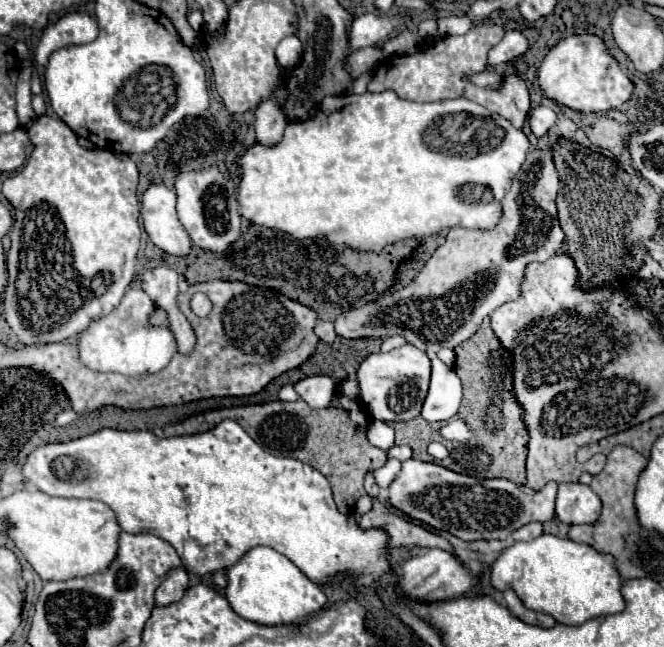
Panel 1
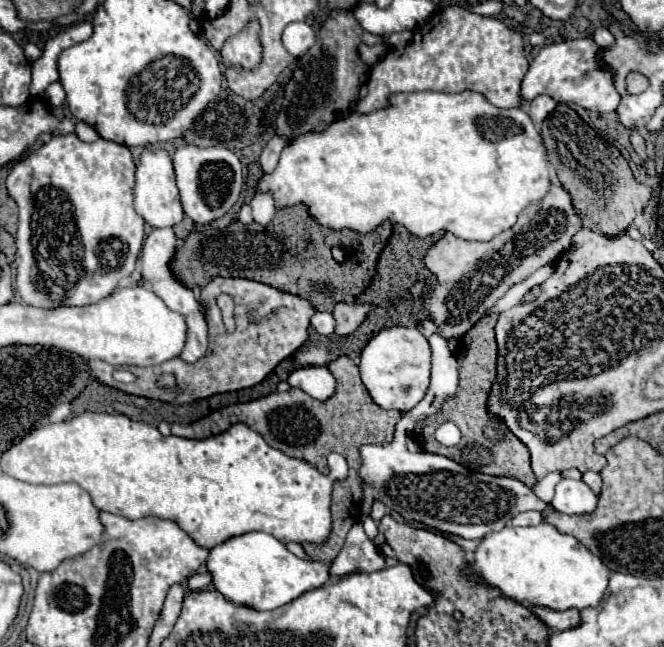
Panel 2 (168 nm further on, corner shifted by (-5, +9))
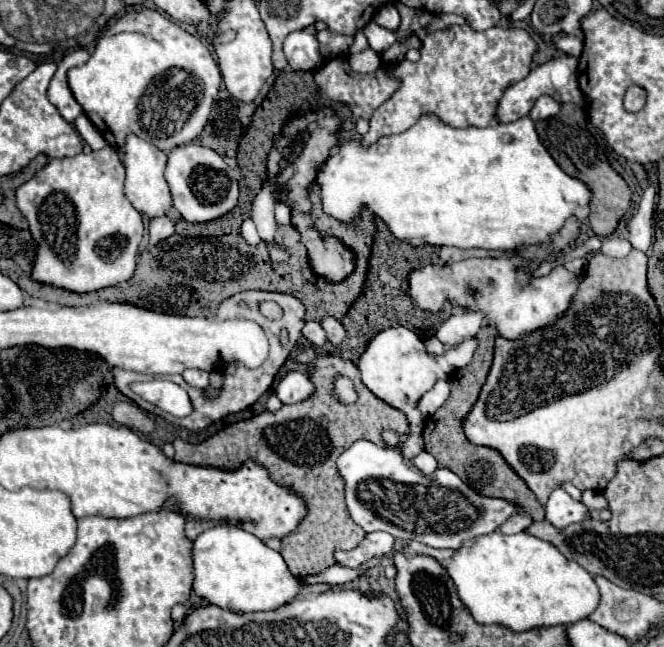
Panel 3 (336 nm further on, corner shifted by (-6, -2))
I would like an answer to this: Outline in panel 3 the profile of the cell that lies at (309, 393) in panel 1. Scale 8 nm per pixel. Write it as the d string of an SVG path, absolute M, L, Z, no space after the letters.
M291 371L279 381L275 395L281 399L281 403L293 405L293 403L307 399L311 395L311 391L313 391L313 383L311 383L309 375L299 373L299 371Z

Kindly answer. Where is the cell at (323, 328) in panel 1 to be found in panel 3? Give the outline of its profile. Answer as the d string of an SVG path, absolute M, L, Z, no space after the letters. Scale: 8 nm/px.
M317 321L305 323L303 329L301 329L301 333L303 333L303 337L305 337L311 345L323 345L323 343L327 341L325 331L323 331L323 327L321 327Z

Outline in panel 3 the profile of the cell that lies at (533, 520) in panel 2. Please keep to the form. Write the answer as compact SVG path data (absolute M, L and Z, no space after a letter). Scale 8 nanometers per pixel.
M517 513L517 515L513 515L513 517L509 517L501 527L499 527L499 531L501 533L521 533L521 531L525 531L529 525L531 525L531 517L527 515L527 513Z

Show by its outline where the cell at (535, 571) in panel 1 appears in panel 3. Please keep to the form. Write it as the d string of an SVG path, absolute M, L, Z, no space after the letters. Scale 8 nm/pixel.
M493 531L489 535L467 539L451 555L445 569L455 583L459 599L481 625L503 625L511 631L573 625L581 619L587 619L599 605L599 589L593 577L579 567L579 563L569 561L563 553L559 553L551 543L527 533L505 535L501 531Z

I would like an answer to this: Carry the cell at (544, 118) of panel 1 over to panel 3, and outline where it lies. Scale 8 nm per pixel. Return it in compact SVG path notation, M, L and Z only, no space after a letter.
M541 95L541 97L535 101L535 105L533 105L529 117L531 117L533 121L549 119L551 115L557 115L559 109L561 109L561 105L559 105L553 97L549 97L549 95Z

